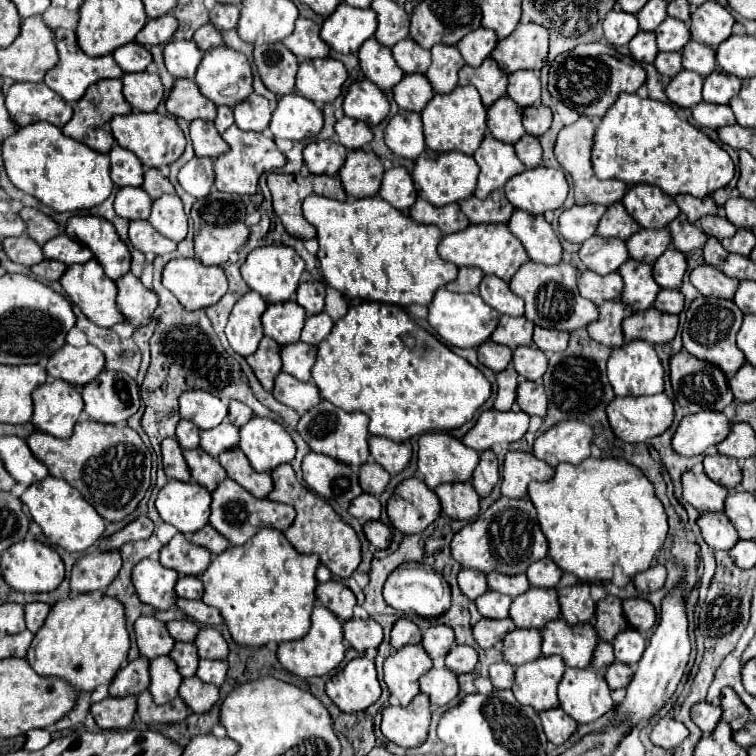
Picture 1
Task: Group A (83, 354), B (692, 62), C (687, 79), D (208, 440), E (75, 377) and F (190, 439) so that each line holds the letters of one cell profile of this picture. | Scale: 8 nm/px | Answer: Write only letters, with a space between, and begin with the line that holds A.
A E
B
C
D
F

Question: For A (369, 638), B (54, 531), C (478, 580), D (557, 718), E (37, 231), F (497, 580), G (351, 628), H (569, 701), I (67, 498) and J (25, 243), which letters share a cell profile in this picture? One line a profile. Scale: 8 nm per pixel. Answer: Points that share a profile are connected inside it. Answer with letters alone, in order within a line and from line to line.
A G
B I
C
D
E
F
H
J

